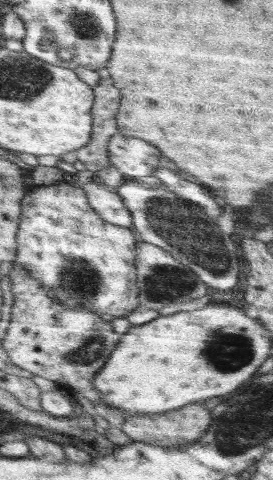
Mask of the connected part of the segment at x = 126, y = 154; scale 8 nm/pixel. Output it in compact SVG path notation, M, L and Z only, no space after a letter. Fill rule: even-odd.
M118 132L109 139L108 156L111 166L115 166L124 176L135 179L153 175L163 153L147 141Z

